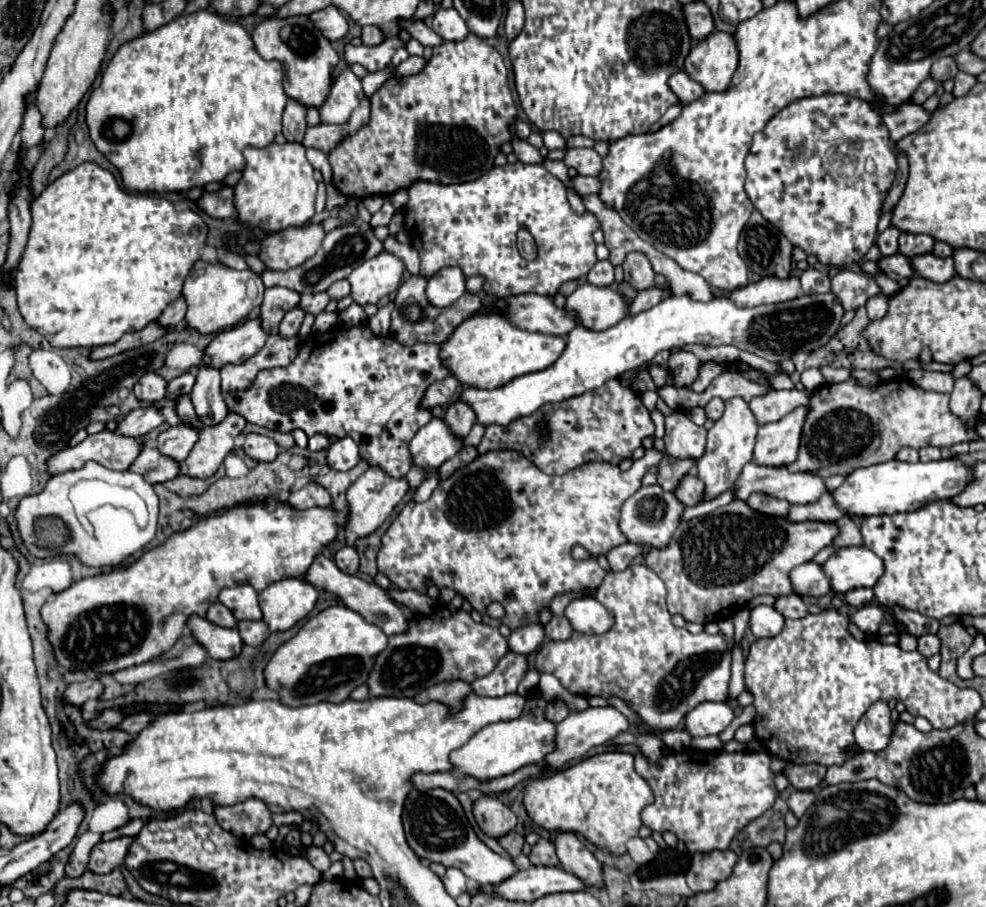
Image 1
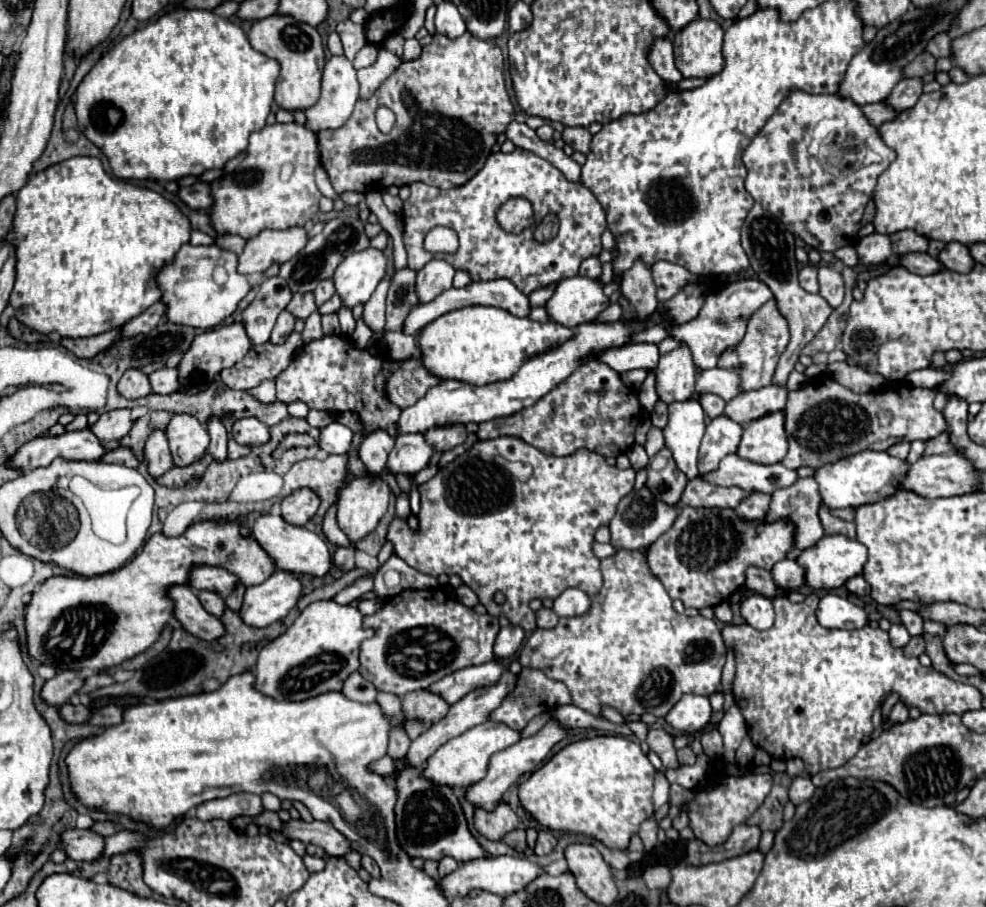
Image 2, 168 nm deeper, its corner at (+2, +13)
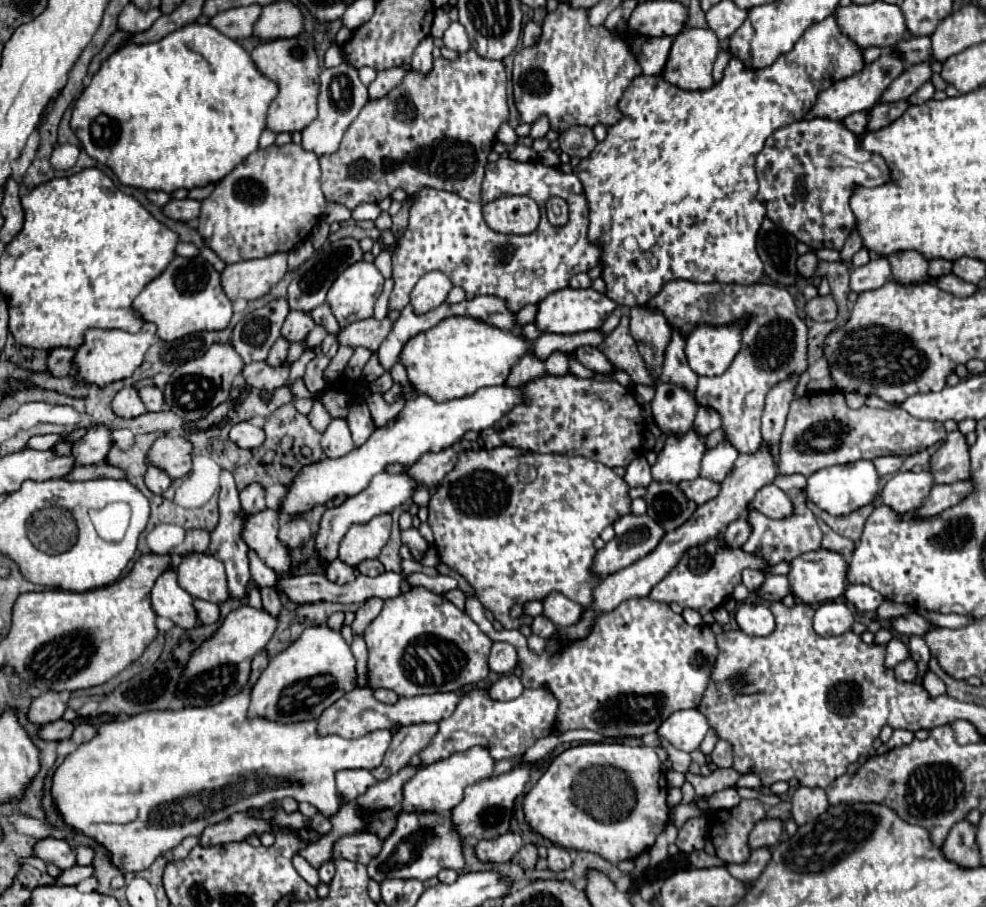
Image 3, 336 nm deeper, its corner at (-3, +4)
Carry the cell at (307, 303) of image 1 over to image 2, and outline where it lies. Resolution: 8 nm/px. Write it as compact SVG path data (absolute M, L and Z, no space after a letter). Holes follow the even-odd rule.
M295 293L291 303L287 305L287 311L291 311L299 319L307 319L315 311L315 295L313 293Z

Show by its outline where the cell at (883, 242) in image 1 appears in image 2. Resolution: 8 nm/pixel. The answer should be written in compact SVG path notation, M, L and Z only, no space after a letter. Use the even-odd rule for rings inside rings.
M883 233L865 235L857 243L857 253L863 265L881 265L893 255L891 239L889 235L883 235Z

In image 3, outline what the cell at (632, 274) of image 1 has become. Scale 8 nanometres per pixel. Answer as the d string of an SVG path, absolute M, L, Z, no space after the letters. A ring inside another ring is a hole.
M636 306L630 310L630 332L636 340L640 356L646 362L648 372L656 380L658 368L662 368L664 364L664 348L668 346L668 336L672 334L672 328L660 312Z

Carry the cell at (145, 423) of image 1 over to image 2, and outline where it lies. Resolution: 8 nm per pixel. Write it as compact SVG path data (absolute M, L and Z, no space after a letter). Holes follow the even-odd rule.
M115 409L115 411L101 413L99 421L89 429L99 437L103 445L107 445L109 441L119 441L133 429L131 409Z

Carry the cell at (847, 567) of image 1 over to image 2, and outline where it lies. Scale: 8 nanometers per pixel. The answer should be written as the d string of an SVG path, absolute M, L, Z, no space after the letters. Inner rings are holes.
M825 535L817 545L805 549L797 561L805 567L805 583L813 589L837 589L847 579L861 575L867 563L867 547L845 535Z

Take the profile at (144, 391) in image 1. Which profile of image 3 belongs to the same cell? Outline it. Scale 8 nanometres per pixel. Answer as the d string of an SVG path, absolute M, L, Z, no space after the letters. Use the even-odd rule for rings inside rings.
M124 386L112 400L112 412L120 418L136 418L146 412L142 400L138 398L138 392L134 386Z

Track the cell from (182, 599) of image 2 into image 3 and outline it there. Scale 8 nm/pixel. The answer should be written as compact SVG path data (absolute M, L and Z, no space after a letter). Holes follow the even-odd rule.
M168 568L162 572L150 592L152 608L158 616L170 618L180 628L194 628L198 624L196 610L192 606L194 598L178 584L176 570Z

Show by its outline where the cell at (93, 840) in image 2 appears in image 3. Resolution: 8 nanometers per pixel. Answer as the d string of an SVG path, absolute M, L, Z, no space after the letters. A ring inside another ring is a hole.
M44 838L38 840L34 844L34 848L36 848L36 852L34 852L36 858L44 860L46 864L54 864L60 870L68 870L68 868L72 868L76 864L74 850L68 846L66 840Z

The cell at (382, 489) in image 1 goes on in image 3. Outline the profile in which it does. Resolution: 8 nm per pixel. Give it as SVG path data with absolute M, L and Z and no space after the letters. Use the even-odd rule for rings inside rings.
M390 514L376 516L368 524L354 524L340 542L338 558L352 568L356 568L356 564L364 560L378 558L380 550L388 542L390 526L392 526Z

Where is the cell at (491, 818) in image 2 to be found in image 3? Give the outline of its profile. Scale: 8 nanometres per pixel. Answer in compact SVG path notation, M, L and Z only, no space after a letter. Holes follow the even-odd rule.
M508 832L496 840L482 840L476 846L476 856L482 862L510 862L516 852L522 848L520 834Z

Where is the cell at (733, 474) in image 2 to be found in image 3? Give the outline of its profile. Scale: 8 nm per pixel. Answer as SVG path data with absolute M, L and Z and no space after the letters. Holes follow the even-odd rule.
M696 478L696 480L684 480L684 484L680 484L680 490L684 492L684 496L688 496L688 500L694 500L696 504L704 504L716 498L720 484L708 478Z

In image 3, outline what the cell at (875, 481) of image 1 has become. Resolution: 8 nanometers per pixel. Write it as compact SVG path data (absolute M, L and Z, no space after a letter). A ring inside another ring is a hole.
M856 460L852 464L828 466L814 472L808 478L806 494L820 510L826 510L832 516L844 516L874 500L874 496L878 494L878 474L870 460Z

